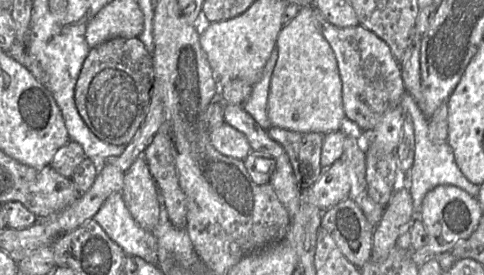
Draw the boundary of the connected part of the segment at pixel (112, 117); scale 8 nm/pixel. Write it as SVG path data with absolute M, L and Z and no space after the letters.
M113 38L90 49L75 85L79 115L101 141L128 145L144 122L154 84L152 56L137 38Z

